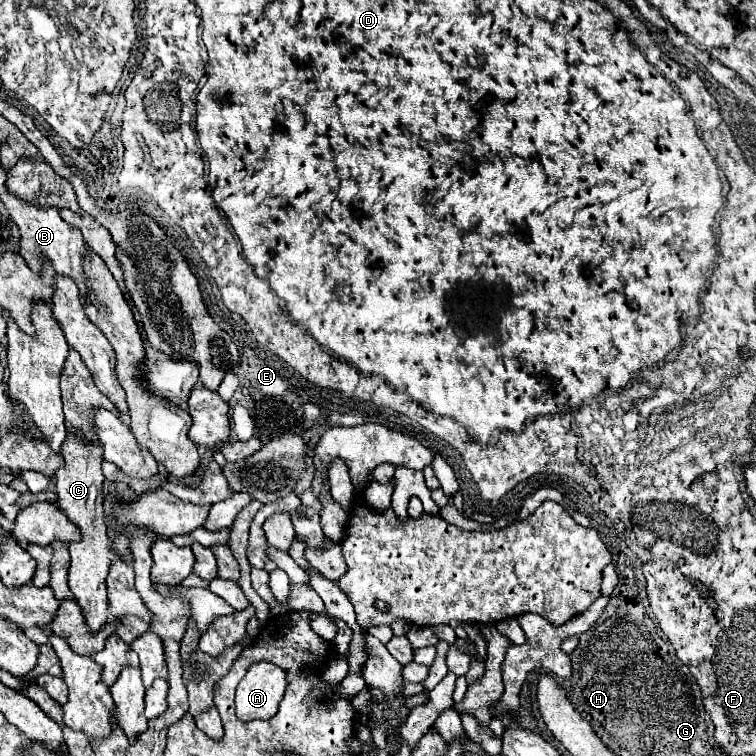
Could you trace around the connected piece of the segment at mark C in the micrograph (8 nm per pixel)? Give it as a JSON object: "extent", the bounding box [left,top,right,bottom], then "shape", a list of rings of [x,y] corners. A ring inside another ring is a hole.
{"extent":[55,432,111,632],"shape":[[[73,432],[67,434],[65,444],[61,446],[61,456],[65,458],[65,468],[57,470],[55,486],[57,486],[57,506],[67,514],[67,518],[77,524],[81,532],[81,540],[69,544],[69,588],[75,594],[77,604],[81,606],[85,620],[93,632],[97,632],[107,622],[107,584],[105,578],[109,574],[111,566],[111,550],[109,550],[109,538],[107,538],[107,526],[105,526],[105,514],[103,514],[103,472],[101,472],[101,444],[95,442],[83,442],[73,436]]]}

